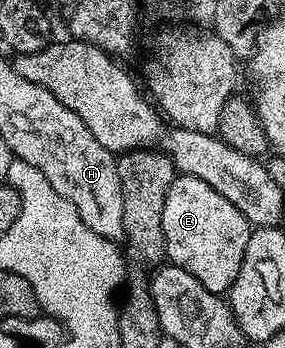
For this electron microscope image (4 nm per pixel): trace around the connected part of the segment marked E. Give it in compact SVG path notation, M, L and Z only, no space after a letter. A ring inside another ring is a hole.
M178 175L168 189L168 197L164 197L166 259L173 266L192 273L204 289L217 295L229 292L236 281L251 230L251 223L228 197L220 197L212 185L191 175Z

